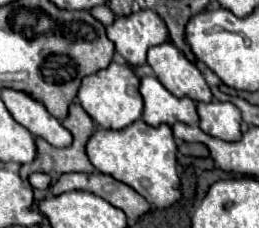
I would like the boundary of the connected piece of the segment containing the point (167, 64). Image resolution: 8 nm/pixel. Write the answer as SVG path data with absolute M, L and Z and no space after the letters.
M171 42L149 48L147 62L161 84L177 98L189 96L195 102L213 100L213 94L199 68L191 64Z

